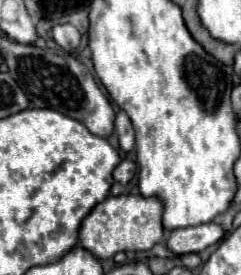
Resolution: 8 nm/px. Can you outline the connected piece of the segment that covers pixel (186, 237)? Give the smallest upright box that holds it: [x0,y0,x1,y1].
[166,223,224,255]

